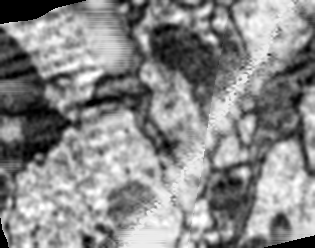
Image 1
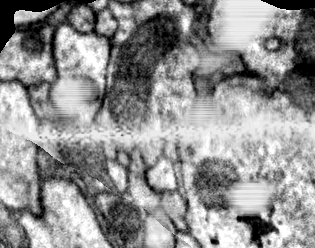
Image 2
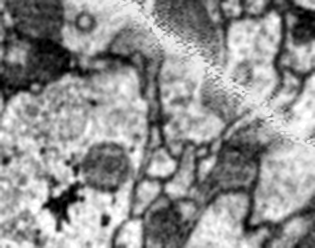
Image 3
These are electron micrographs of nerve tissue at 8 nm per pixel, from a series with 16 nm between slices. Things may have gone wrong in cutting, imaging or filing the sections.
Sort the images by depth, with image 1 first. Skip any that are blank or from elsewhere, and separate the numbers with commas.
1, 2, 3

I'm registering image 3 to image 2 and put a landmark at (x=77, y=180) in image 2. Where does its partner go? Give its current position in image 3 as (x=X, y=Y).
(x=215, y=189)

